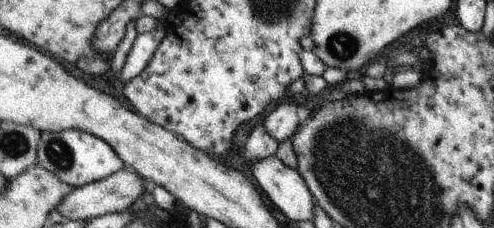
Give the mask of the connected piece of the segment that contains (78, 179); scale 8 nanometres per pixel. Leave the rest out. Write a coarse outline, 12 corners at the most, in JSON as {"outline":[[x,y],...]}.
{"outline":[[42,131],[40,163],[75,188],[127,167],[89,131]]}

